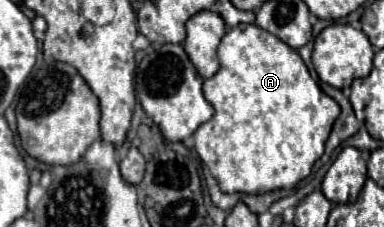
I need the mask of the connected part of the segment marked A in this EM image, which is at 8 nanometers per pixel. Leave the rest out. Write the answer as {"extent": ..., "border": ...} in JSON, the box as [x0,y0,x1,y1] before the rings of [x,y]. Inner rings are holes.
{"extent":[195,24,339,194],"border":[[[255,24],[227,30],[219,44],[219,62],[219,72],[203,82],[215,116],[195,132],[199,158],[227,194],[293,188],[321,158],[339,104],[321,92],[297,50]]]}

